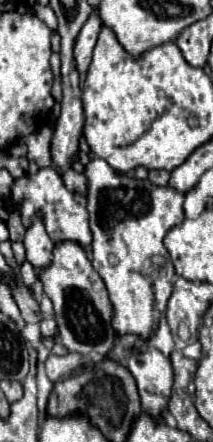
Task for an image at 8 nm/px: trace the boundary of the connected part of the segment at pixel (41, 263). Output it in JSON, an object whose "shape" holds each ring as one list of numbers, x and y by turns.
{"shape":[[35,221,27,231,25,231,25,239,23,245,27,249,27,261,37,269,47,269,53,261,53,241,49,239,49,235,43,229,41,221]]}

